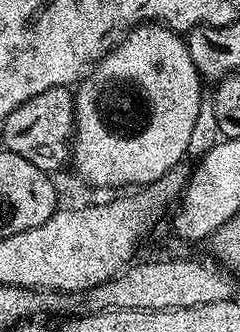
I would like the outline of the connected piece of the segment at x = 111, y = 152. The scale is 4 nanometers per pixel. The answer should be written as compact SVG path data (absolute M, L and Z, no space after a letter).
M154 22L136 25L123 43L108 52L74 89L73 168L75 164L80 178L99 188L156 184L162 176L178 169L187 156L193 122L197 122L200 110L201 86L202 77L178 33Z

